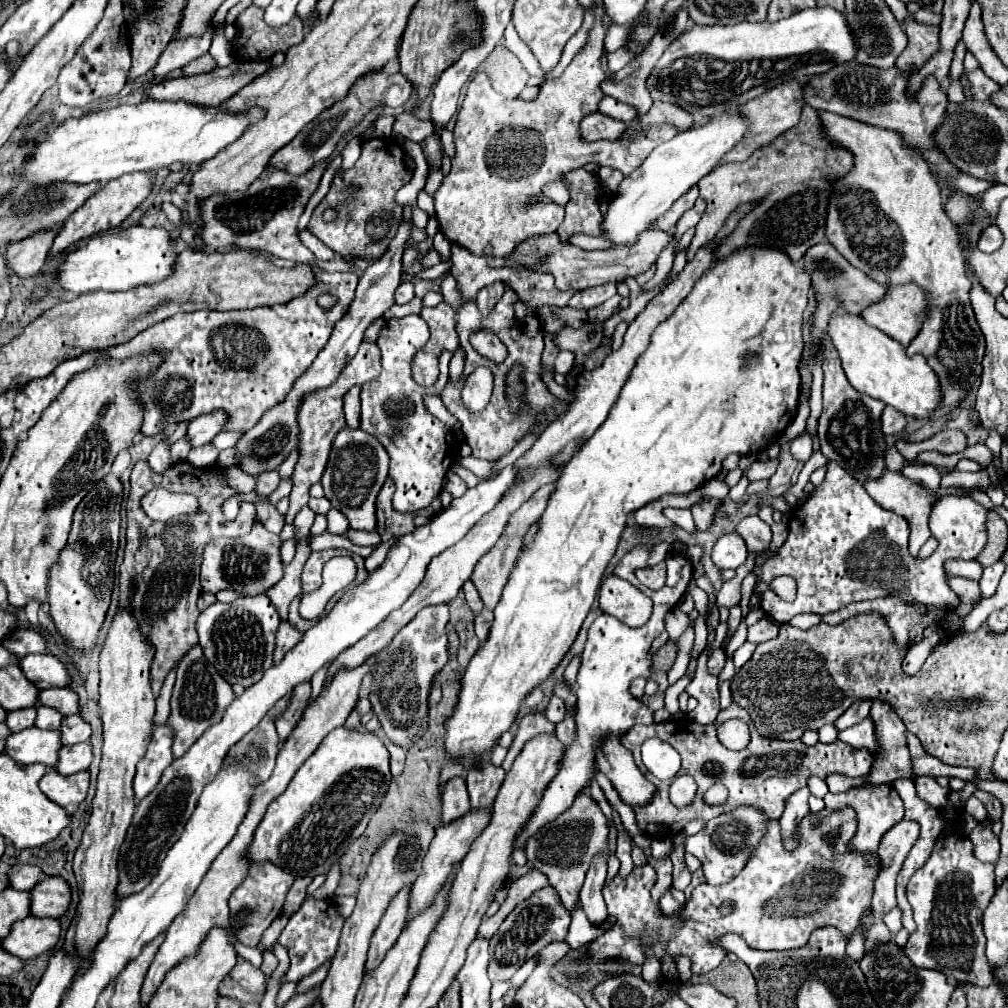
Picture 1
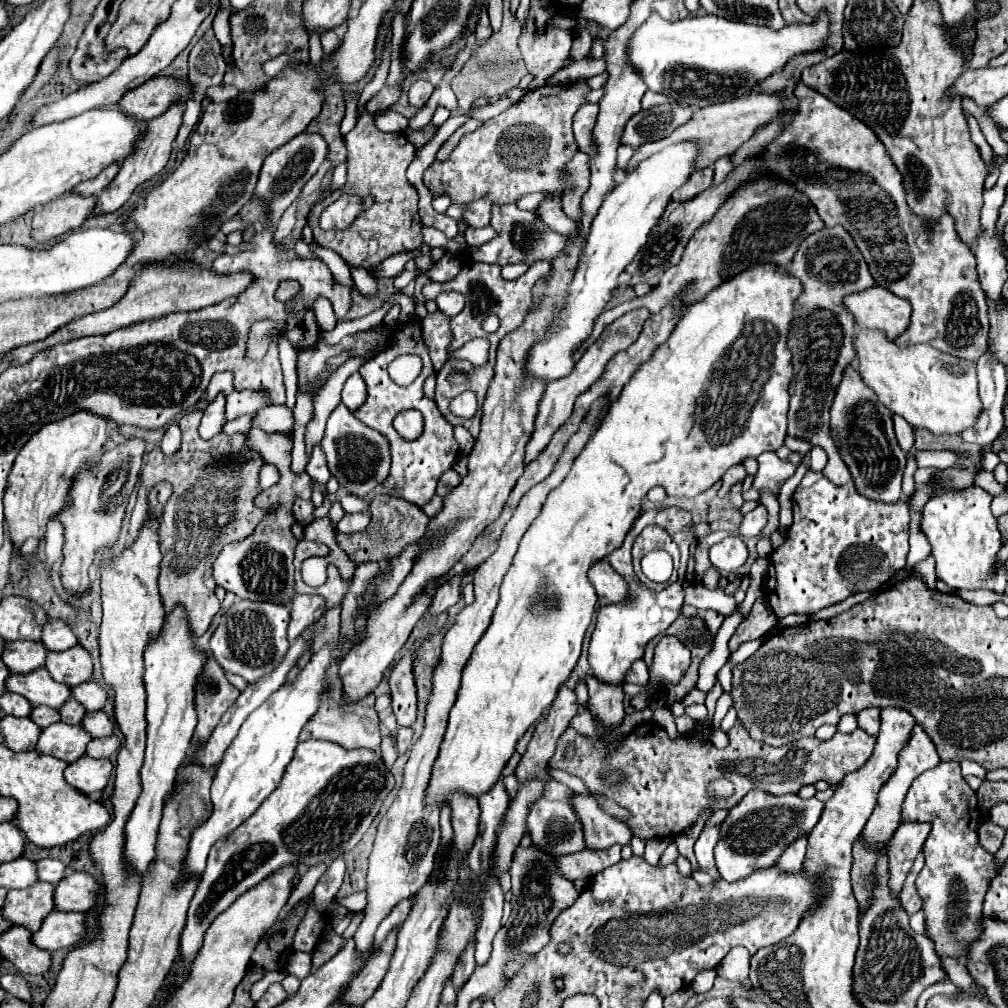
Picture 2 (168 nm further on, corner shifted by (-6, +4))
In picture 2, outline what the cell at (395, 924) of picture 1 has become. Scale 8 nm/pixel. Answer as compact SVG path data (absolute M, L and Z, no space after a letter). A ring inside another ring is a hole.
M392 931L392 935L388 935L384 945L370 957L364 971L360 971L360 975L348 985L348 989L342 997L344 1005L362 1007L364 1001L378 989L378 985L382 983L382 979L388 971L394 947L396 947L396 931Z

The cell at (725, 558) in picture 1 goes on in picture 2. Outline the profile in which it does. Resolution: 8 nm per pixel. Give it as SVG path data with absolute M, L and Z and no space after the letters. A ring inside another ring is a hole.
M726 537L724 541L710 547L710 563L722 573L736 571L746 563L746 559L748 559L748 549L744 541L738 537Z

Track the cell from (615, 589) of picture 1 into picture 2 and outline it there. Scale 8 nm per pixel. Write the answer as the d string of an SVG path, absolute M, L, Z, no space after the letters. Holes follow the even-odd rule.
M604 559L590 567L588 579L594 585L600 605L620 603L628 597L628 591L624 591L624 581L620 579L620 575L616 575L616 571L612 571L612 567Z

